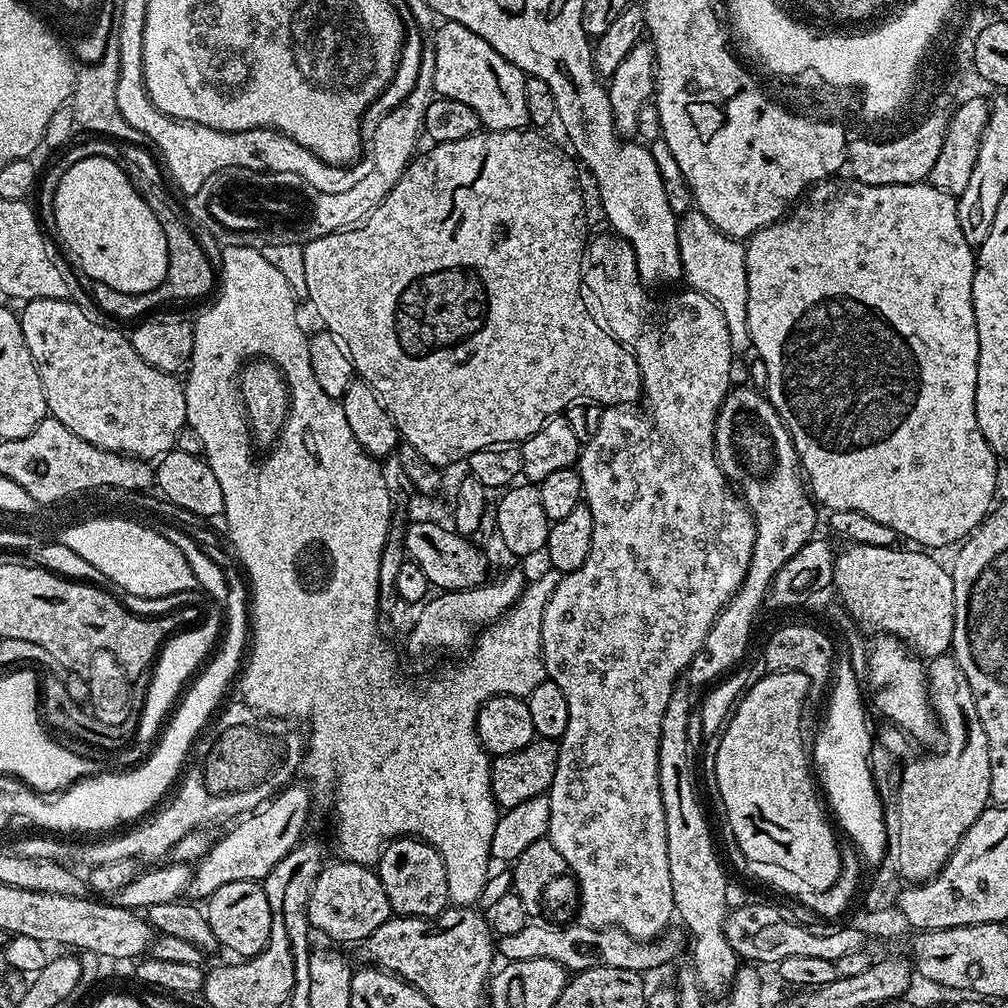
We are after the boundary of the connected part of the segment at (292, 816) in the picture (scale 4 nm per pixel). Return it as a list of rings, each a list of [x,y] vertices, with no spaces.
[[[296,783],[281,788],[270,802],[233,823],[233,828],[221,840],[219,837],[202,859],[195,861],[187,890],[187,895],[193,901],[207,901],[209,896],[228,882],[263,882],[266,874],[270,874],[270,870],[274,870],[274,866],[278,866],[278,862],[282,862],[282,858],[286,858],[286,854],[290,854],[290,850],[301,843],[305,835],[304,827],[308,824],[308,811],[312,808],[313,793],[303,783]]]

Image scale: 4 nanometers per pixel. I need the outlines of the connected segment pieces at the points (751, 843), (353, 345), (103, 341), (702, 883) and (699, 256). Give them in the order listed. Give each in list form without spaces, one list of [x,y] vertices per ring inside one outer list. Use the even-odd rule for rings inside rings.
[[[768,672],[755,684],[756,681],[740,697],[726,727],[718,736],[720,745],[716,748],[715,791],[720,792],[724,812],[728,815],[726,825],[733,830],[734,838],[746,858],[769,859],[774,866],[792,868],[795,876],[804,876],[815,886],[829,888],[834,886],[840,844],[835,834],[828,832],[821,797],[812,793],[814,772],[810,767],[809,749],[804,749],[804,732],[800,729],[804,699],[810,691],[808,679],[801,672]]]
[[[519,128],[505,132],[481,130],[470,138],[462,138],[462,142],[432,144],[425,156],[417,155],[404,169],[400,181],[363,223],[343,231],[329,232],[303,245],[308,300],[316,307],[324,323],[321,325],[346,346],[355,375],[376,391],[384,409],[392,415],[403,443],[414,446],[418,454],[424,455],[441,470],[447,470],[459,460],[461,463],[474,454],[474,450],[501,444],[519,445],[529,440],[551,416],[561,415],[574,398],[594,398],[594,402],[601,406],[632,406],[636,399],[641,399],[642,381],[636,357],[604,327],[593,309],[584,305],[582,265],[590,231],[584,217],[580,180],[576,177],[577,161],[558,145],[555,139],[539,131]]]
[[[42,298],[41,300],[29,300],[21,307],[24,309],[19,309],[18,312],[20,325],[22,326],[22,338],[26,338],[26,346],[34,358],[38,378],[42,378],[42,390],[46,394],[51,419],[62,422],[62,426],[66,426],[66,430],[78,434],[78,438],[82,438],[99,448],[104,448],[108,452],[121,452],[124,456],[135,456],[142,460],[151,461],[153,458],[163,456],[165,452],[173,451],[178,434],[188,423],[186,394],[184,393],[183,383],[179,379],[176,381],[177,377],[173,373],[163,372],[146,362],[142,362],[142,358],[138,358],[138,350],[134,350],[131,339],[125,333],[123,336],[118,329],[111,328],[108,324],[99,324],[94,317],[87,316],[78,305],[72,303],[71,299]]]
[[[677,683],[670,694],[670,702],[666,702],[666,714],[662,714],[662,734],[658,742],[658,786],[662,790],[662,806],[666,814],[666,850],[670,858],[670,886],[674,890],[675,915],[679,923],[686,929],[690,937],[690,965],[696,971],[698,986],[705,997],[717,996],[723,998],[728,995],[732,987],[732,979],[742,967],[742,961],[736,955],[734,946],[724,933],[724,919],[729,914],[726,906],[726,886],[730,883],[730,876],[724,873],[720,865],[722,856],[716,853],[718,844],[712,841],[712,832],[708,829],[708,820],[704,817],[704,808],[696,797],[696,788],[692,785],[692,760],[688,757],[688,727],[692,724],[692,698],[688,694],[690,688],[687,683]]]
[[[691,210],[678,220],[678,254],[682,258],[683,283],[691,291],[701,292],[726,318],[726,330],[730,333],[733,353],[752,348],[750,326],[746,322],[746,254],[745,245],[732,236],[722,234],[699,210]],[[688,283],[688,284],[687,284]]]

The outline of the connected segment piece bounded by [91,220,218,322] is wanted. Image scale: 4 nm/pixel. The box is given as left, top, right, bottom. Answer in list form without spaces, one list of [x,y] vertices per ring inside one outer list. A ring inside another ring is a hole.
[[[172,220],[170,222],[161,222],[161,226],[164,228],[164,232],[174,232],[174,236],[170,238],[168,250],[182,250],[182,254],[168,254],[166,278],[164,279],[164,283],[158,285],[153,292],[143,292],[137,296],[131,296],[125,292],[114,290],[105,284],[93,283],[91,285],[92,296],[96,299],[97,306],[106,315],[117,316],[120,320],[132,320],[131,322],[136,322],[141,318],[147,317],[151,313],[148,311],[151,308],[158,307],[159,304],[168,304],[171,300],[200,300],[208,291],[207,296],[213,291],[214,285],[218,280],[218,272],[214,267],[213,260],[204,254],[203,250],[198,250],[198,254],[192,254],[192,252],[196,252],[196,248],[194,248],[194,232],[186,234],[186,230],[182,230],[182,226],[178,226]],[[188,235],[190,235],[190,238],[188,238]]]

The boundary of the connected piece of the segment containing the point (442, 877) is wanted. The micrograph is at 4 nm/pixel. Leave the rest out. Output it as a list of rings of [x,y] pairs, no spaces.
[[[402,836],[399,840],[388,841],[380,854],[378,871],[382,890],[386,890],[386,898],[390,898],[390,906],[395,915],[431,920],[450,907],[446,866],[438,850],[434,850],[434,846],[425,840]]]

